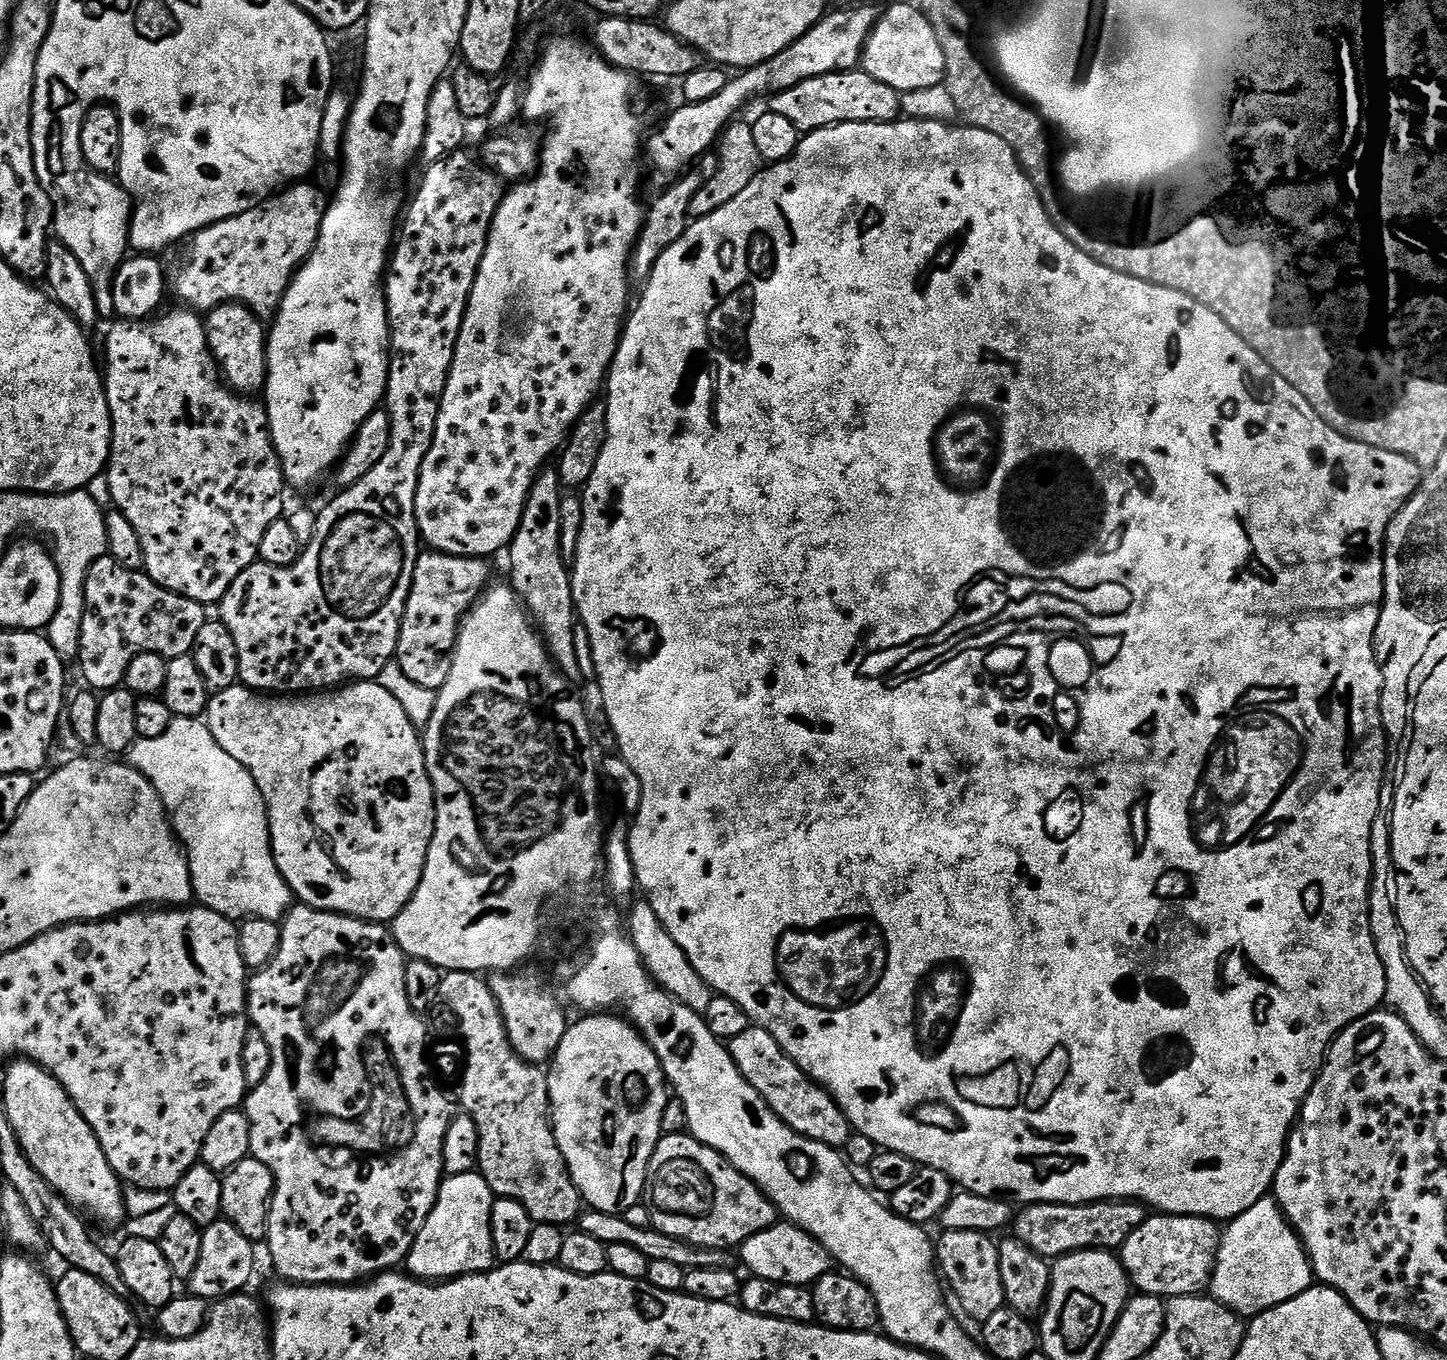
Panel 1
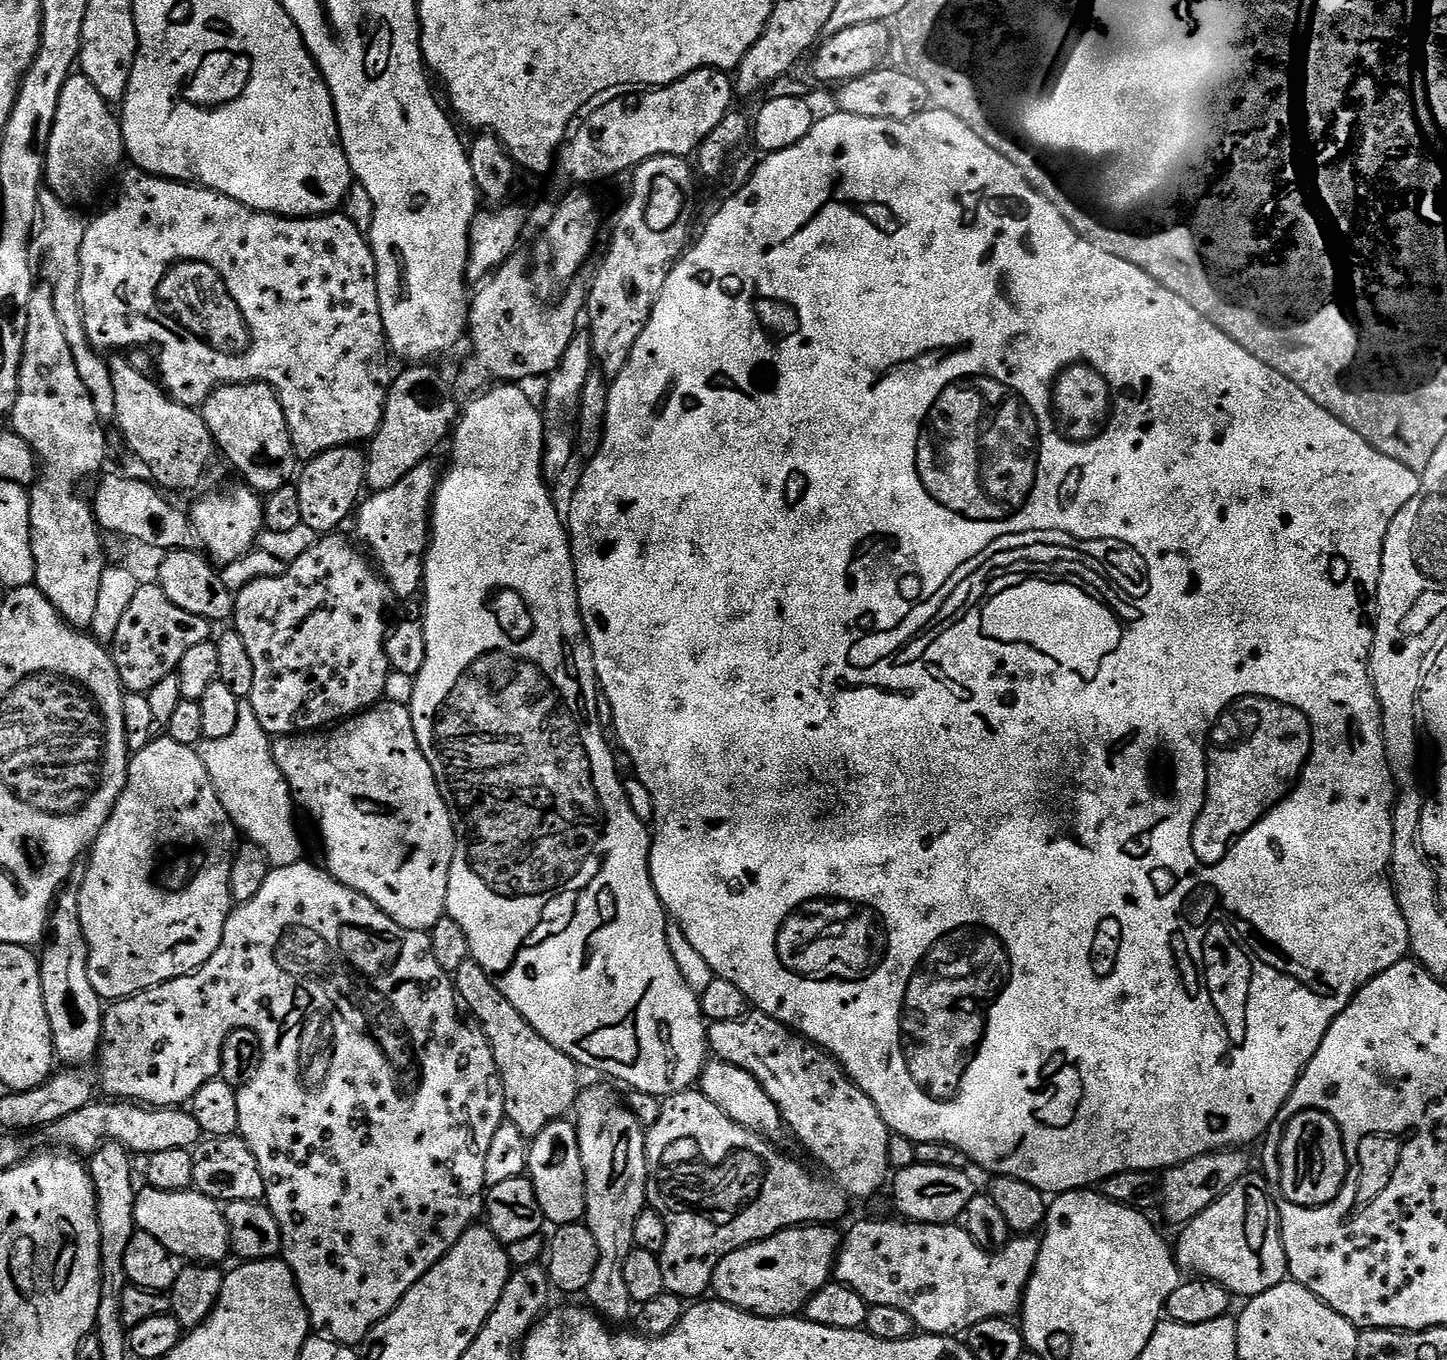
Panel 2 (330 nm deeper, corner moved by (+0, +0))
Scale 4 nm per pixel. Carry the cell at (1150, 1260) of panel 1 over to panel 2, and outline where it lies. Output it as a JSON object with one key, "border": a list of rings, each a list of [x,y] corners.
{"border":[[[1248,1178],[1239,1180],[1226,1194],[1222,1194],[1222,1198],[1218,1198],[1218,1202],[1183,1225],[1179,1229],[1180,1241],[1174,1244],[1174,1255],[1181,1269],[1188,1271],[1189,1268],[1192,1274],[1213,1280],[1236,1298],[1257,1296],[1289,1279],[1288,1259],[1280,1233],[1280,1208],[1268,1197],[1266,1189],[1250,1181]]]}

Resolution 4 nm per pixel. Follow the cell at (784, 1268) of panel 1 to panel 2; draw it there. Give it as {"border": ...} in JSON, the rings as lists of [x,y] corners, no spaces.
{"border":[[[903,1219],[896,1220],[864,1220],[861,1224],[856,1224],[852,1228],[852,1233],[848,1237],[843,1237],[842,1243],[839,1245],[836,1253],[836,1263],[834,1265],[835,1283],[844,1284],[848,1288],[860,1295],[869,1306],[894,1306],[894,1310],[902,1310],[906,1314],[910,1314],[910,1318],[915,1322],[917,1329],[921,1333],[931,1334],[933,1336],[951,1336],[967,1333],[970,1326],[974,1326],[974,1322],[982,1322],[986,1318],[994,1318],[1002,1316],[1012,1318],[1019,1313],[1024,1298],[1024,1288],[1028,1285],[1030,1274],[1036,1265],[1036,1259],[1040,1253],[1040,1241],[1035,1235],[1020,1234],[1015,1238],[1009,1239],[1003,1248],[989,1250],[978,1246],[964,1228],[959,1223],[950,1224],[918,1224],[915,1222],[905,1222]]]}

